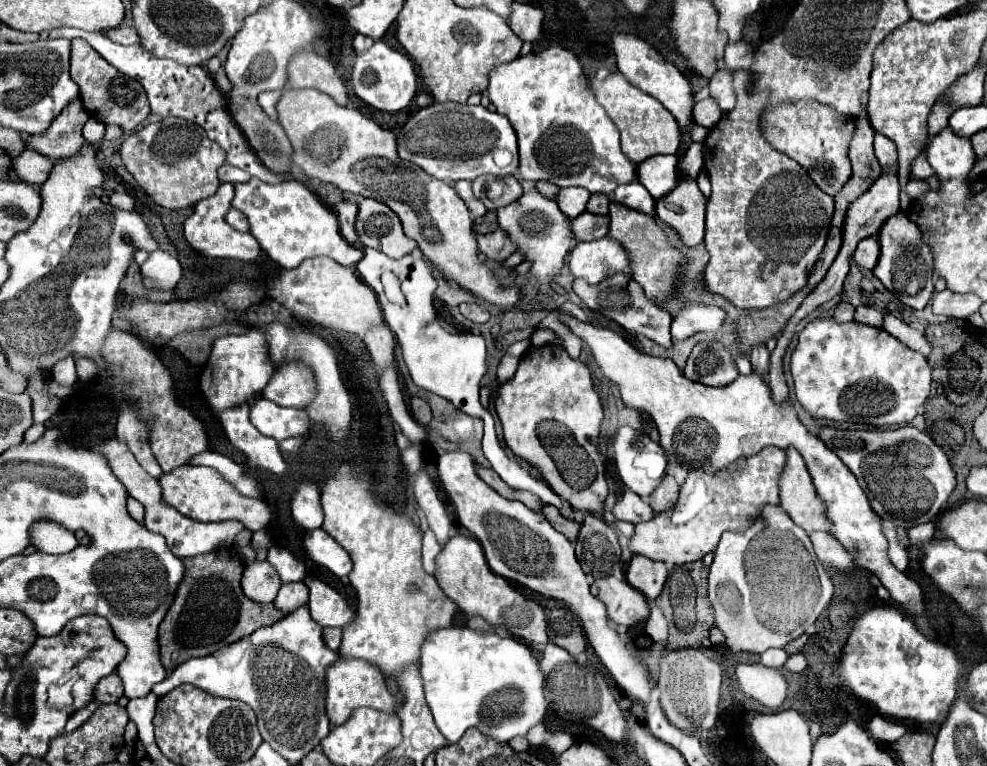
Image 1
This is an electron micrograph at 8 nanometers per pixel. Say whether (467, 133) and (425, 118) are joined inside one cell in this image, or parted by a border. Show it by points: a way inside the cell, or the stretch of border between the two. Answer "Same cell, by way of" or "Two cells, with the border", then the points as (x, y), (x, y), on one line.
Same cell, by way of (446, 122)

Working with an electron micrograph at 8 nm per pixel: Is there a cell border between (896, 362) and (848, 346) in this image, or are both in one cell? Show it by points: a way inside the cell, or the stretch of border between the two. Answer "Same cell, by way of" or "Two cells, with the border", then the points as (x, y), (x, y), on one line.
Same cell, by way of (871, 355)

